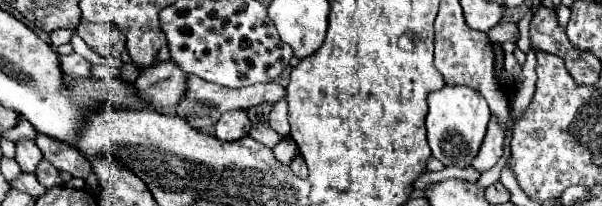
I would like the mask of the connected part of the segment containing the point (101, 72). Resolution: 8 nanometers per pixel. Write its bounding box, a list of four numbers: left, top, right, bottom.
[92,65,120,79]

